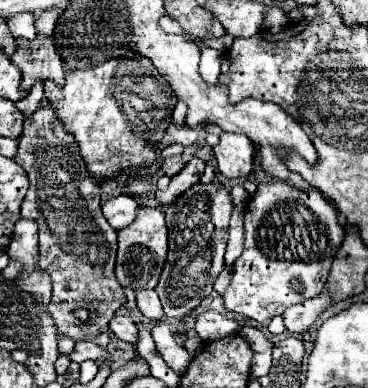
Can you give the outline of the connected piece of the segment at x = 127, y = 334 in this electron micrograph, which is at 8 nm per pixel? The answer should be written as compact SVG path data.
M115 315L109 323L111 331L121 339L121 341L127 341L127 343L137 343L137 325L133 323L133 319L129 315Z

